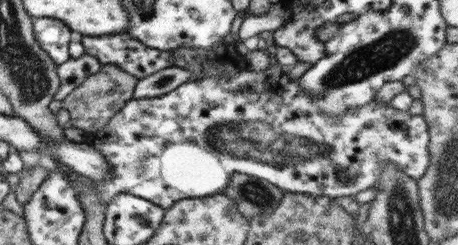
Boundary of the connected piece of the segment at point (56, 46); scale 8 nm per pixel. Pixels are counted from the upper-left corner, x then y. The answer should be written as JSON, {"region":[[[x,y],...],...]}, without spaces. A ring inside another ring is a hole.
{"region":[[[35,18],[34,19],[35,35],[39,41],[41,48],[48,52],[57,64],[63,64],[69,60],[69,42],[71,40],[71,30],[59,22],[59,20],[51,20],[51,18]]]}

